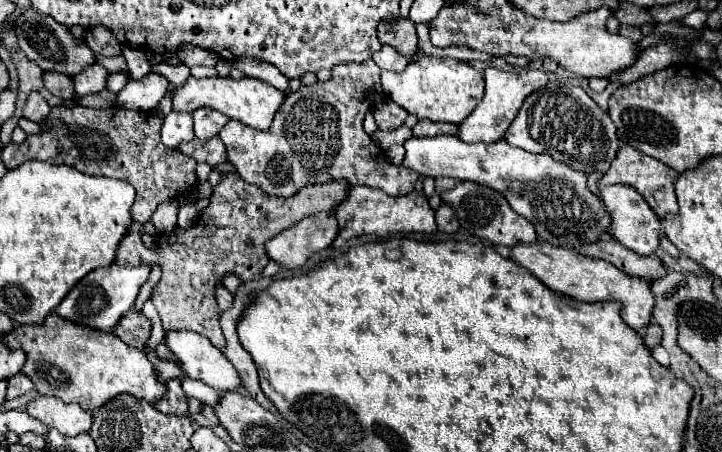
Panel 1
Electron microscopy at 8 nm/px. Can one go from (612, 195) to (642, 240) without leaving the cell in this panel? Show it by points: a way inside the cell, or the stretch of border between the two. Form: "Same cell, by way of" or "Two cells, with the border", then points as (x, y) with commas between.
Same cell, by way of (621, 220)

